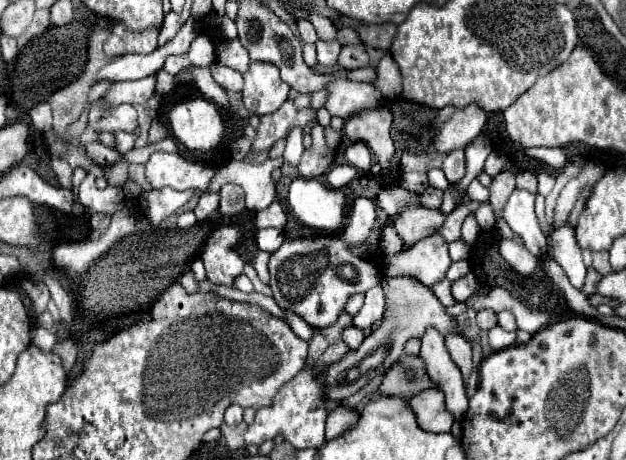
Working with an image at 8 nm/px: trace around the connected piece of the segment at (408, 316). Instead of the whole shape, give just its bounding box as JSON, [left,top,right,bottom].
[325,277,457,401]

